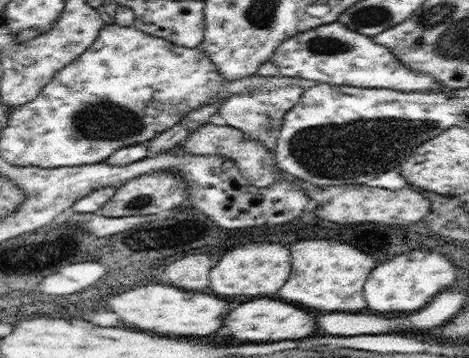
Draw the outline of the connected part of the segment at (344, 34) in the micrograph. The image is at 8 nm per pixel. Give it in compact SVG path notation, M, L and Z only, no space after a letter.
M339 20L304 30L284 40L274 50L271 62L276 63L280 74L284 76L299 77L314 83L357 86L361 89L385 88L412 93L453 91L444 88L428 73L416 73L404 65L396 53L392 53L392 49L376 43L374 37L349 29Z

